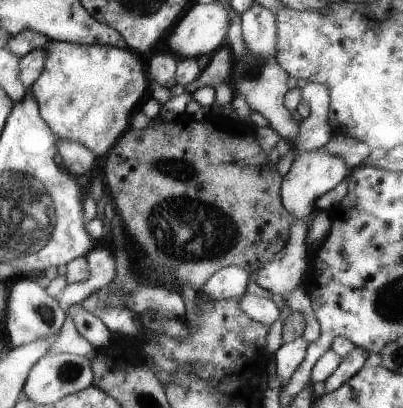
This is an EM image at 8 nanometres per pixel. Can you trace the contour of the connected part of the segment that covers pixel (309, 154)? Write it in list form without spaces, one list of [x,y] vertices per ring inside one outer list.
[[[325,146],[300,153],[290,171],[284,176],[280,190],[284,207],[296,218],[295,222],[312,218],[312,214],[317,210],[318,198],[336,188],[350,174],[350,170],[343,155],[329,152]]]

